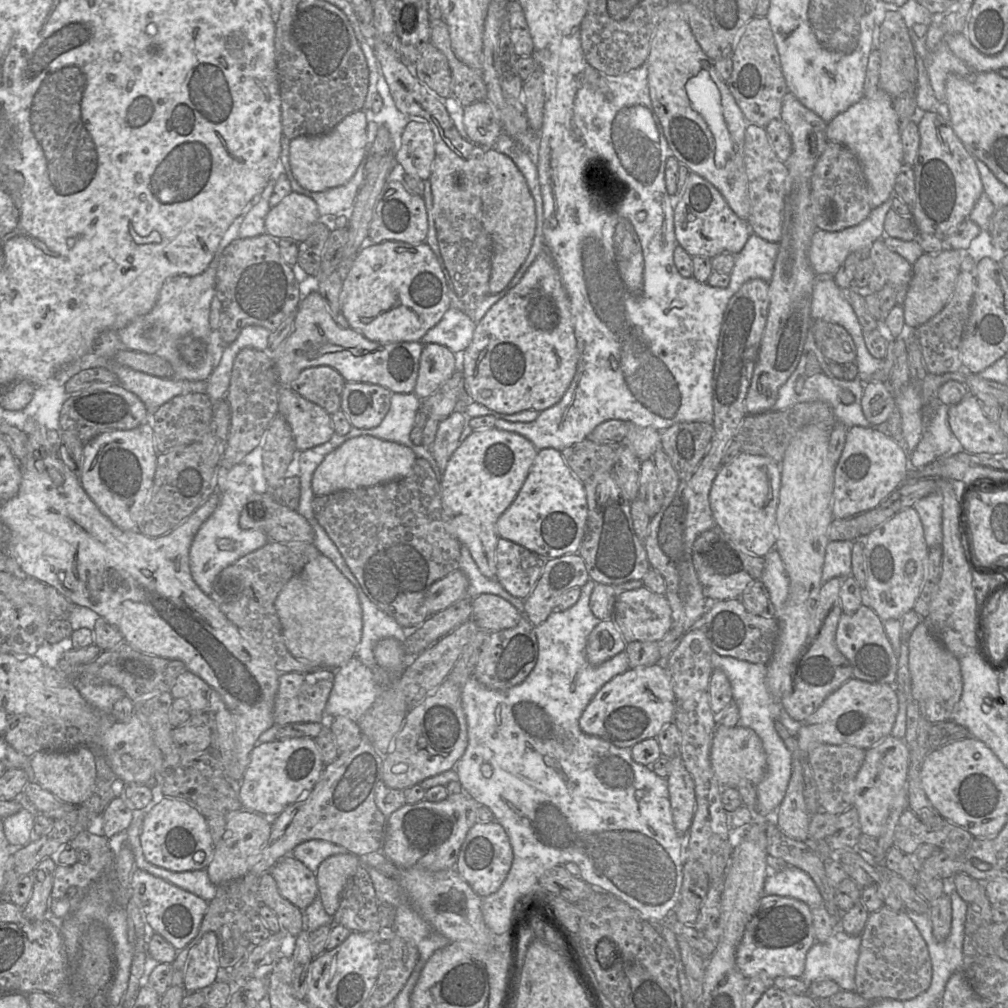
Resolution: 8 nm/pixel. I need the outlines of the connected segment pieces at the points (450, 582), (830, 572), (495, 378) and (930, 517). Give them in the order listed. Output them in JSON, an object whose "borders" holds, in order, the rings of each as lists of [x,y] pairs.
{"borders":[[[[456,570],[433,583],[425,596],[426,615],[431,616],[446,609],[453,603],[468,598],[466,596],[468,579],[463,572]]],[[[830,541],[826,547],[822,568],[822,583],[831,578],[851,575],[851,549],[854,541]]],[[[544,245],[519,282],[476,324],[470,345],[459,356],[464,388],[473,402],[497,413],[542,412],[562,399],[577,362],[569,297]]],[[[933,492],[918,500],[913,508],[922,523],[924,539],[928,548],[940,547],[942,542],[942,496]]]]}

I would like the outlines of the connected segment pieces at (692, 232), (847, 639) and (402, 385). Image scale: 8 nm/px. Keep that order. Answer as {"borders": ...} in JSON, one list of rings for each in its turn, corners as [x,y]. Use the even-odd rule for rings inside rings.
{"borders":[[[[693,172],[688,175],[683,192],[674,199],[674,231],[677,245],[691,257],[710,259],[720,254],[739,254],[752,234],[748,222],[735,214],[719,190]]],[[[861,605],[854,613],[842,613],[835,643],[852,669],[852,678],[870,683],[894,685],[897,672],[897,658],[885,634],[883,621],[868,606]]],[[[311,291],[302,296],[301,302],[295,312],[292,328],[272,354],[278,382],[280,386],[289,387],[290,383],[297,378],[299,373],[309,367],[329,366],[336,370],[345,382],[365,382],[383,386],[393,393],[411,393],[416,384],[419,369],[419,359],[423,344],[421,341],[380,343],[368,340],[358,331],[348,327],[339,327],[326,308],[322,297],[317,291]],[[352,348],[367,350],[363,356],[354,356]]]]}

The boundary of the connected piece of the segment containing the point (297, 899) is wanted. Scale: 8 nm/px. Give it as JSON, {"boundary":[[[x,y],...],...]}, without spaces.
{"boundary":[[[293,855],[278,860],[269,873],[276,881],[280,894],[302,911],[318,895],[315,873]]]}

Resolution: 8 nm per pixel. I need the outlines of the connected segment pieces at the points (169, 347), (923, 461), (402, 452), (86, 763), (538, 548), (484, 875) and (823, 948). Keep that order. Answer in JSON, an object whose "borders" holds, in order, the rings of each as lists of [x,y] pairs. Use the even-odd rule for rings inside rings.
{"borders":[[[[221,251],[218,252],[200,276],[175,276],[164,282],[158,300],[150,313],[140,316],[118,331],[124,350],[155,354],[167,360],[173,368],[172,379],[207,381],[213,372],[213,358],[209,346],[210,307],[215,295],[216,271]],[[185,335],[199,338],[205,345],[205,358],[199,366],[185,363],[177,351],[177,340]]],[[[939,404],[932,418],[928,420],[928,412],[926,406],[924,407],[925,431],[909,458],[909,463],[915,469],[919,470],[942,456],[952,456],[964,451],[949,426],[948,408],[946,404]]],[[[367,435],[354,437],[325,456],[313,473],[312,491],[315,496],[324,496],[399,480],[410,473],[415,459],[414,452],[405,445]]],[[[79,747],[69,752],[39,751],[30,756],[35,782],[59,799],[80,805],[92,794],[97,778],[97,753],[91,747]]],[[[538,450],[529,474],[510,506],[496,522],[499,538],[514,542],[544,559],[577,554],[588,516],[586,491],[560,451]]],[[[476,822],[468,831],[461,846],[456,870],[481,898],[487,897],[501,887],[513,862],[513,849],[505,829],[497,822]]],[[[837,928],[827,941],[815,942],[808,950],[800,979],[808,984],[819,980],[833,980],[841,990],[855,992],[860,946],[860,935],[849,935]]]]}

